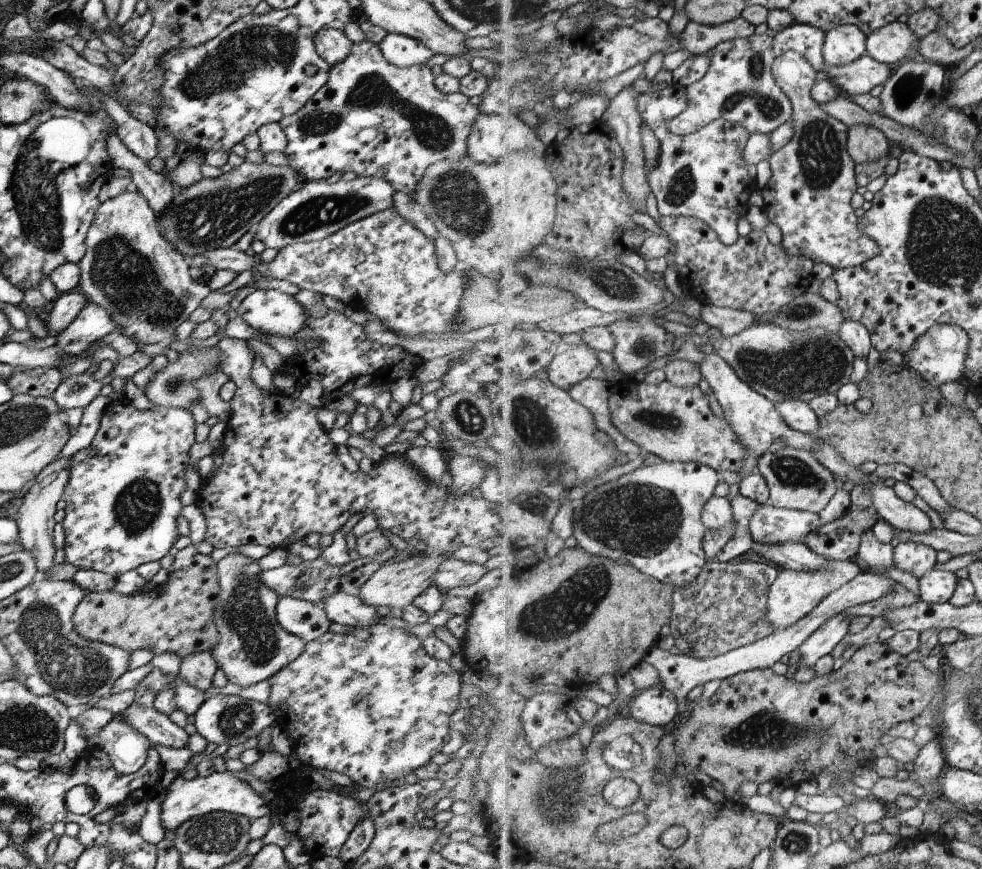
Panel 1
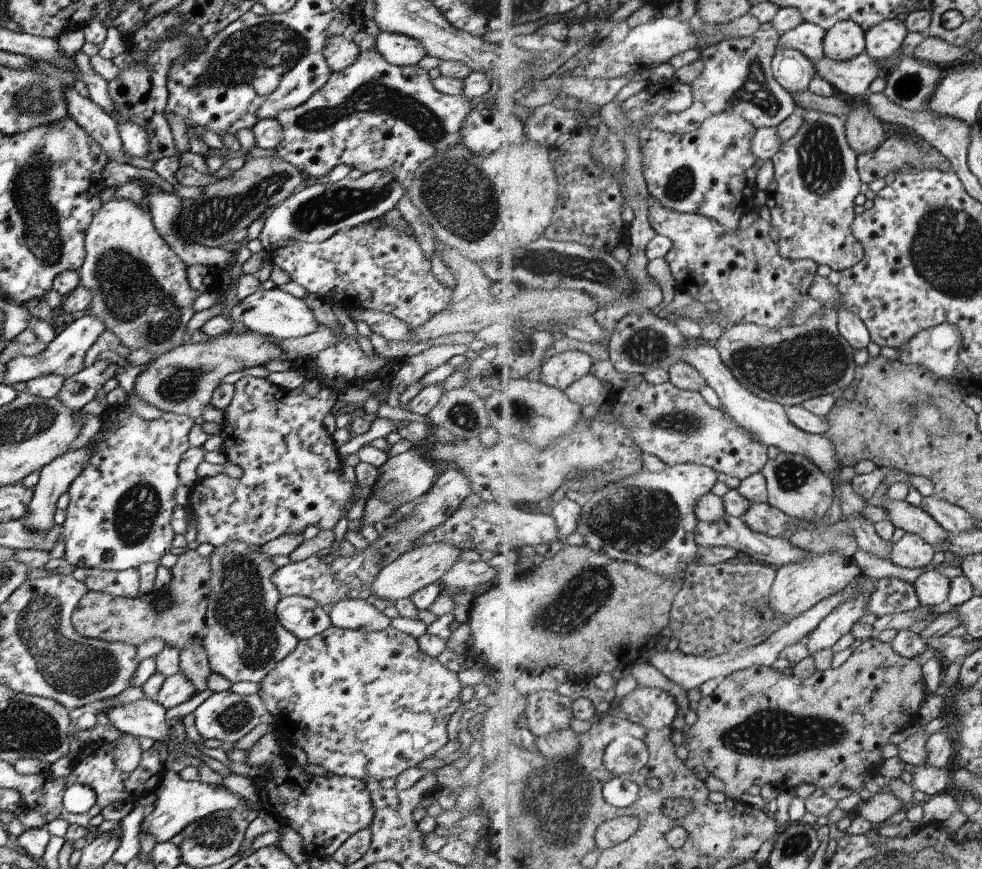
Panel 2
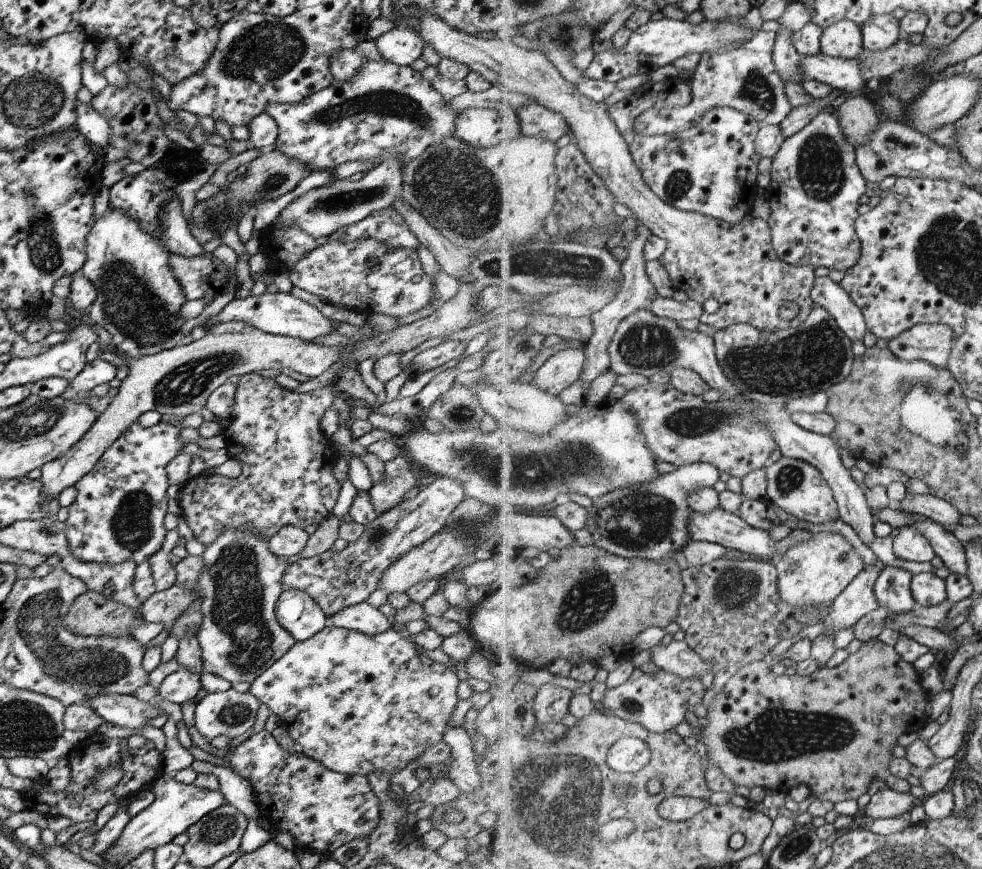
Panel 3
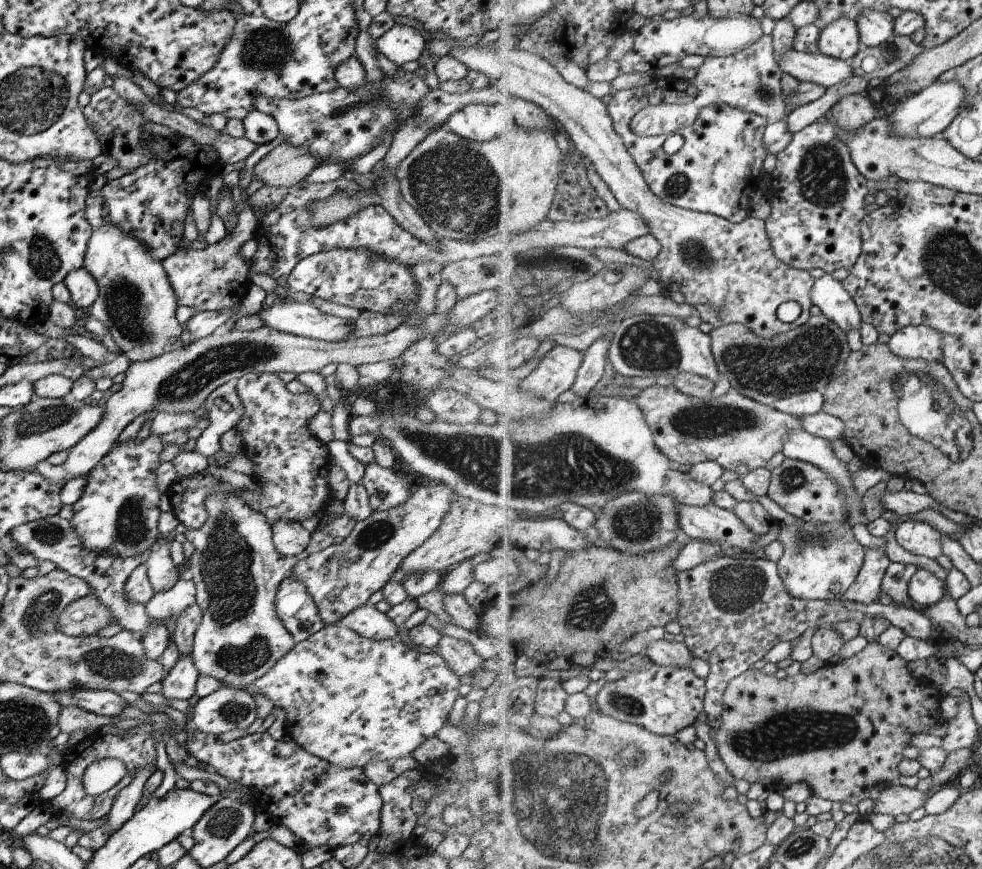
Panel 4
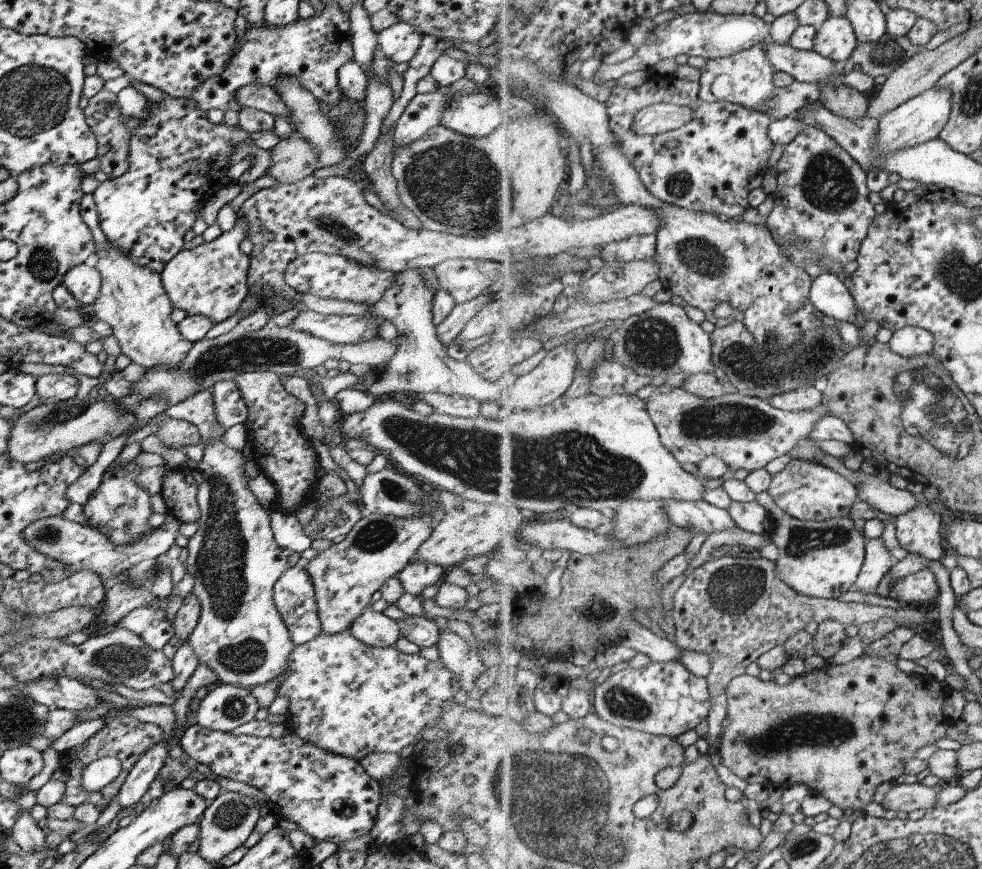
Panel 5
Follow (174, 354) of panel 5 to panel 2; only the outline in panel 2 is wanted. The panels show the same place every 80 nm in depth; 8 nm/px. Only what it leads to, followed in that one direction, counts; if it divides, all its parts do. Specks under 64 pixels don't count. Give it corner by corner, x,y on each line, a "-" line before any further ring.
111,199
99,207
99,210
93,215
89,226
86,228
84,236
84,257
81,266
77,270
78,282
81,286
89,289
92,294
87,314
99,319
106,330
115,334
115,338
119,340
121,346
125,346
127,350
145,350
151,354
159,355
165,351
171,350
182,344
183,332
185,332
185,323
191,318
191,303
201,294
191,290
186,279
186,270
184,262
167,246
167,243
157,234
155,227
152,225
152,218
147,208
142,209
136,204
129,201

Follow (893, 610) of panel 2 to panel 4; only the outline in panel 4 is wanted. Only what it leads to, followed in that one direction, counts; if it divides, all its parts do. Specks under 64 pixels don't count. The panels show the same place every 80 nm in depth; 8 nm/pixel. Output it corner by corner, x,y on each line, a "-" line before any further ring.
892,562
887,569
882,592
887,594
893,603
910,606
912,598
908,593
908,584
918,570
917,566
911,564

